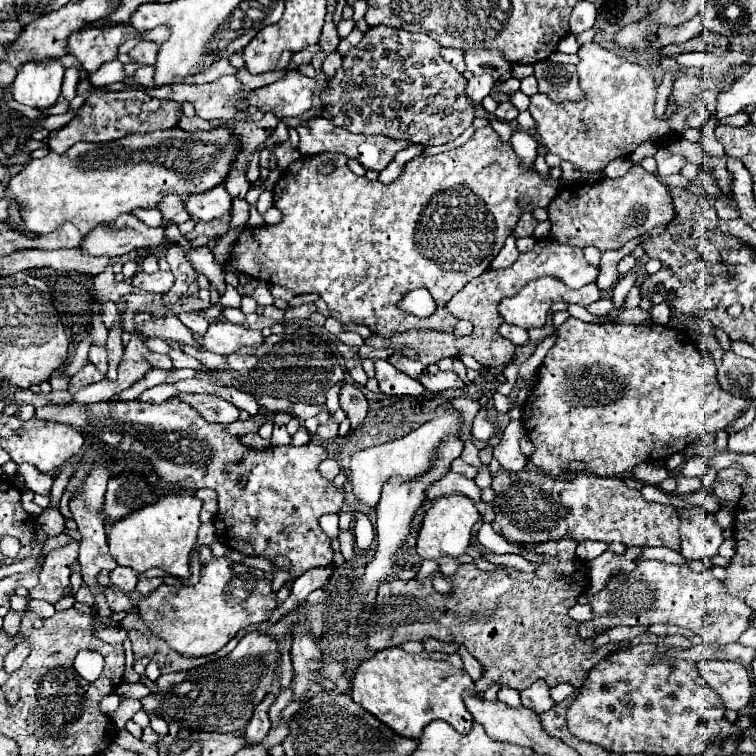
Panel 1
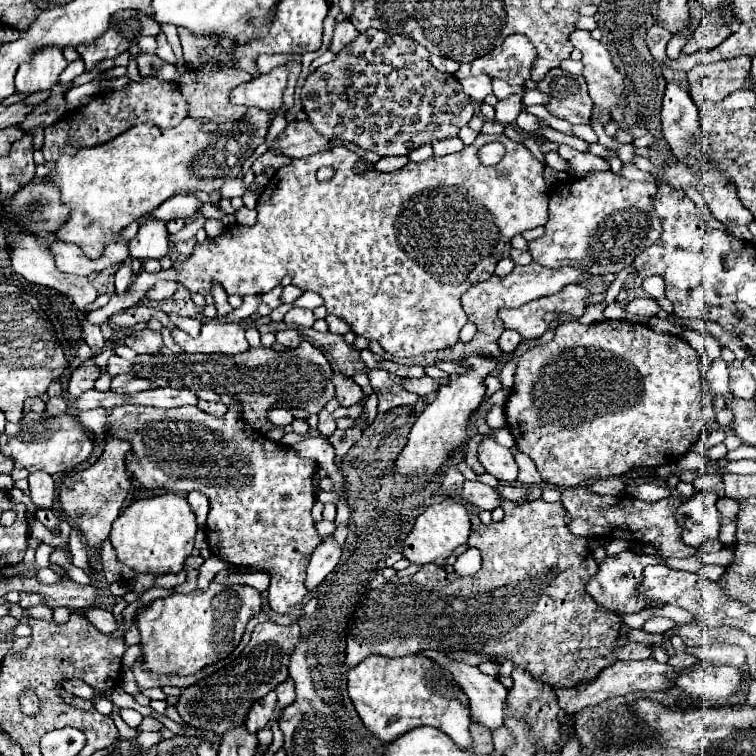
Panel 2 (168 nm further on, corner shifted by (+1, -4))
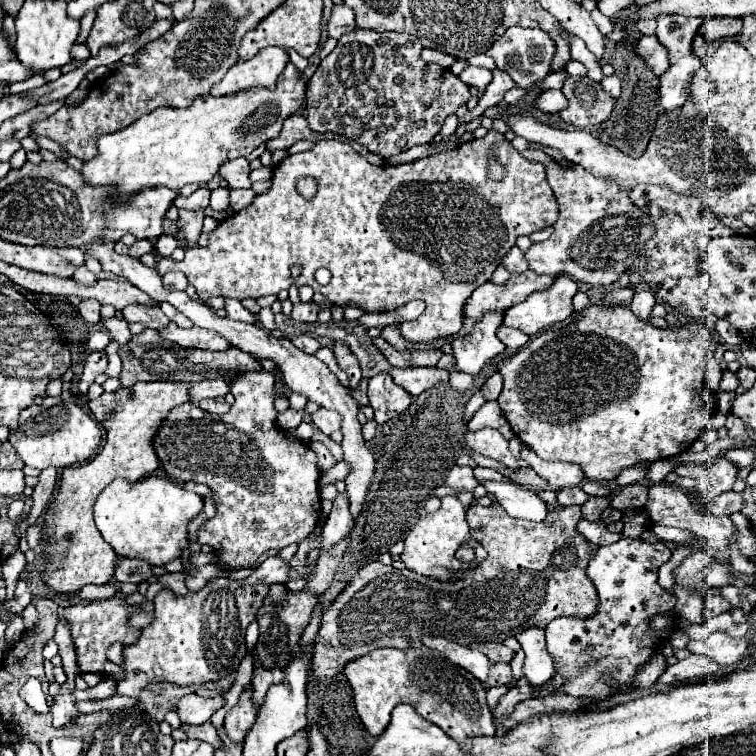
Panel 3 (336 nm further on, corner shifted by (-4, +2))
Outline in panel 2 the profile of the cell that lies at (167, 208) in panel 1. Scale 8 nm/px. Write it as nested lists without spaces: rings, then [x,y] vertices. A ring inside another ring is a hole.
[[[148,218],[138,230],[138,234],[128,242],[128,250],[132,258],[148,260],[148,258],[164,258],[168,254],[168,232],[166,224],[154,218]]]

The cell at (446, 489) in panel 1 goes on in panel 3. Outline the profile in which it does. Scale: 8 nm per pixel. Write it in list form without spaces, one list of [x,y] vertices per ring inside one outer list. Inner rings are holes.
[[[485,480],[481,484],[485,486],[487,494],[495,496],[497,504],[501,504],[501,508],[513,518],[541,522],[547,516],[545,502],[535,492],[531,492],[527,488],[521,488],[515,482],[509,482],[509,480],[501,480],[501,482]]]

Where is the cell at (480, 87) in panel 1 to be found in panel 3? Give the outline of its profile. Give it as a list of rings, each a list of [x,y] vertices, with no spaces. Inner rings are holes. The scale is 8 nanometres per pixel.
[[[469,66],[469,68],[465,68],[465,70],[459,74],[459,78],[461,78],[465,84],[475,86],[477,90],[483,92],[483,90],[489,86],[489,82],[493,80],[493,74],[491,74],[491,70],[487,70],[487,68]]]

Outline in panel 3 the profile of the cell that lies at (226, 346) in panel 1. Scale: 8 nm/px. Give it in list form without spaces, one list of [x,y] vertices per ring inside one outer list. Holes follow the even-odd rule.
[[[169,324],[165,330],[161,330],[161,336],[165,340],[171,340],[183,348],[203,348],[203,350],[225,350],[231,344],[215,330],[205,330],[199,326],[193,326],[189,330],[179,328],[177,324]]]

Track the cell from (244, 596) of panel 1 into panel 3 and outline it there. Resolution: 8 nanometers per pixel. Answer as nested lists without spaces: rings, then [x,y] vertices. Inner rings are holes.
[[[267,558],[249,578],[243,580],[229,580],[229,578],[215,578],[199,592],[189,592],[187,596],[175,596],[169,590],[161,590],[153,604],[155,604],[155,620],[141,632],[141,638],[133,646],[123,648],[125,656],[125,680],[117,684],[117,694],[121,696],[139,696],[139,690],[151,682],[173,682],[173,684],[203,684],[209,680],[219,680],[233,672],[245,656],[245,630],[249,622],[257,616],[259,608],[263,606],[263,598],[269,590],[269,584],[289,580],[289,564],[281,558]]]

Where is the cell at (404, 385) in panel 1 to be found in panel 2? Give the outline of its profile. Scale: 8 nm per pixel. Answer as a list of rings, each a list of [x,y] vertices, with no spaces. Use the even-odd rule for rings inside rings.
[[[370,370],[368,378],[374,394],[378,396],[378,414],[384,414],[396,406],[414,404],[418,400],[416,394],[410,394],[402,388],[402,380],[396,374],[390,374],[386,370]]]

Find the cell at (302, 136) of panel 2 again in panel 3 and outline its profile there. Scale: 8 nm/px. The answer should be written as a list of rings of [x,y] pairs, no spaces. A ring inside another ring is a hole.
[[[293,114],[289,116],[285,122],[283,122],[283,128],[281,128],[281,134],[273,140],[269,140],[265,146],[267,150],[287,150],[291,148],[297,140],[311,140],[311,142],[317,142],[321,140],[323,136],[313,132],[309,126],[307,126],[307,120],[305,116],[301,114]]]

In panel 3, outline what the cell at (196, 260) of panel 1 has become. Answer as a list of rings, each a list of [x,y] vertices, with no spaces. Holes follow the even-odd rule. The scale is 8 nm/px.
[[[225,298],[225,310],[227,310],[227,318],[231,320],[241,320],[241,322],[251,322],[251,324],[255,322],[255,316],[249,310],[245,310],[239,300]]]

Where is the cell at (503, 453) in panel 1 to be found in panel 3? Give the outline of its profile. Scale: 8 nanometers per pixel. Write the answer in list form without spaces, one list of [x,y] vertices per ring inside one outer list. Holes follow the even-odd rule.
[[[481,428],[475,432],[465,432],[465,442],[473,452],[479,452],[487,458],[493,458],[507,466],[509,470],[519,470],[519,458],[509,450],[505,436],[495,428]]]

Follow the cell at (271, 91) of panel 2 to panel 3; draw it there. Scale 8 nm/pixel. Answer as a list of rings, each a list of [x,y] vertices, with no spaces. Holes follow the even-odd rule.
[[[265,48],[261,50],[253,60],[237,62],[229,68],[225,78],[213,86],[213,96],[229,96],[243,90],[253,88],[267,88],[273,90],[279,76],[283,74],[285,66],[289,62],[289,56],[283,48]]]

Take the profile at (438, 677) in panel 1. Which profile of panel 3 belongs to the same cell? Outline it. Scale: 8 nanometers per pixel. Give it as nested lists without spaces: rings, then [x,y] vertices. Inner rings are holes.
[[[427,646],[411,650],[373,650],[345,666],[345,674],[353,688],[355,710],[371,736],[383,734],[391,710],[401,702],[411,704],[419,716],[443,728],[459,744],[465,744],[475,736],[495,736],[493,716],[485,702],[483,684],[437,650]]]

